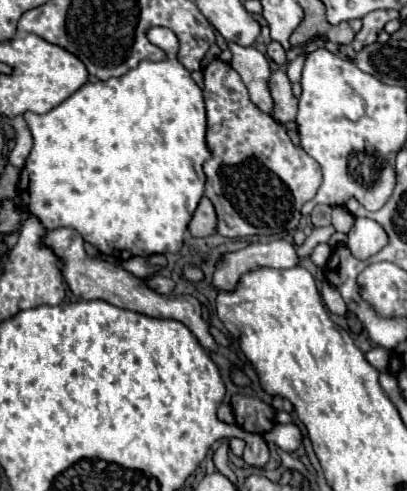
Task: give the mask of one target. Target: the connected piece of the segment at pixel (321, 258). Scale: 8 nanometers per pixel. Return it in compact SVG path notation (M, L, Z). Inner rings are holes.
M318 245L318 247L312 251L310 261L312 261L314 265L318 265L318 267L324 267L326 261L328 261L328 257L330 257L330 253L332 253L332 247L330 247L330 245Z

